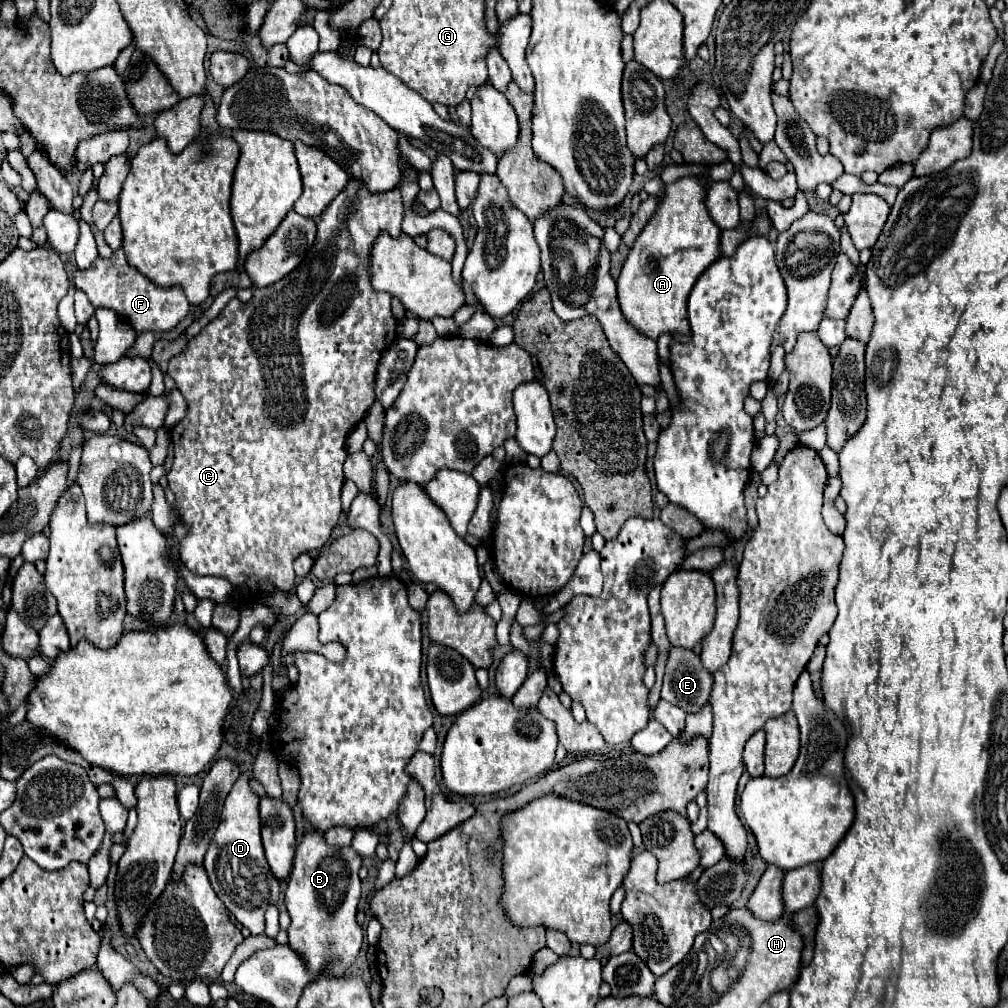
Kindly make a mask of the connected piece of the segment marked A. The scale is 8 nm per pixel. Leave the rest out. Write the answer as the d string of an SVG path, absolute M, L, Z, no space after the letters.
M685 176L675 180L673 184L667 184L661 202L657 206L657 212L651 216L643 232L637 236L623 264L623 270L617 278L621 312L641 334L649 336L651 340L657 340L663 332L679 332L679 334L689 332L689 322L687 322L689 292L697 282L697 278L701 276L701 272L705 272L705 268L711 266L721 256L719 250L721 228L709 216L705 200L707 200L707 186L697 176Z

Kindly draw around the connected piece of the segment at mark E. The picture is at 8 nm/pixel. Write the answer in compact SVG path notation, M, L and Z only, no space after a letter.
M671 646L663 676L661 698L683 708L685 714L695 714L705 704L709 704L711 688L713 676L705 672L699 654L689 648Z

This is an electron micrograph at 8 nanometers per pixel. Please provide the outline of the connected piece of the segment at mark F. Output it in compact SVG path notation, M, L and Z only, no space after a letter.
M123 248L115 250L109 258L97 258L87 270L75 270L73 284L77 290L87 294L95 308L113 310L137 334L147 330L171 332L191 312L189 300L185 300L185 292L181 292L181 288L161 288L149 282L147 276L137 272L137 268L129 268Z

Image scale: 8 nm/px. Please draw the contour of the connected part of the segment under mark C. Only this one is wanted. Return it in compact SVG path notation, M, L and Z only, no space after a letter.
M349 178L347 186L339 196L333 198L329 208L317 218L317 238L305 260L281 282L275 282L265 288L255 288L253 298L249 302L239 302L233 298L223 312L209 322L199 336L191 338L187 348L173 356L169 360L169 376L177 382L179 392L185 396L189 404L187 416L171 428L171 440L175 450L173 466L167 474L169 488L173 490L177 504L181 506L181 522L191 530L187 538L181 540L179 554L183 564L201 576L223 576L233 582L233 586L239 590L241 600L255 602L259 598L257 584L263 578L269 578L275 582L275 586L283 592L289 592L295 586L295 572L293 572L293 560L299 554L319 550L327 544L333 528L337 526L337 520L341 516L341 488L345 482L343 474L343 462L347 458L345 440L353 424L361 422L375 402L373 392L373 378L377 364L381 360L381 354L385 348L389 348L387 340L397 340L397 320L391 312L391 296L385 292L377 292L371 286L369 276L369 250L373 248L377 236L381 232L387 232L389 236L397 238L401 236L401 222L405 216L405 204L401 198L399 188L391 188L389 192L369 192L367 184L357 178Z

